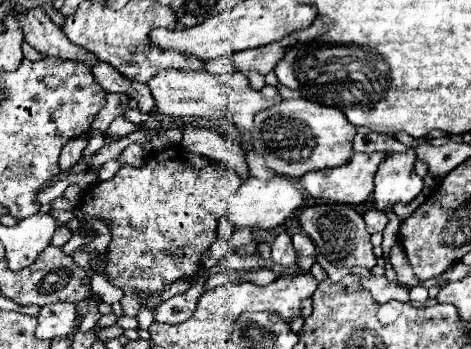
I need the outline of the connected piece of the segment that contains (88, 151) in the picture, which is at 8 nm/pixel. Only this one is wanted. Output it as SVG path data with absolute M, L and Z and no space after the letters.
M89 129L90 139L86 149L83 151L83 155L81 159L85 159L86 157L91 157L96 151L102 148L105 144L104 136L99 131L94 131Z

